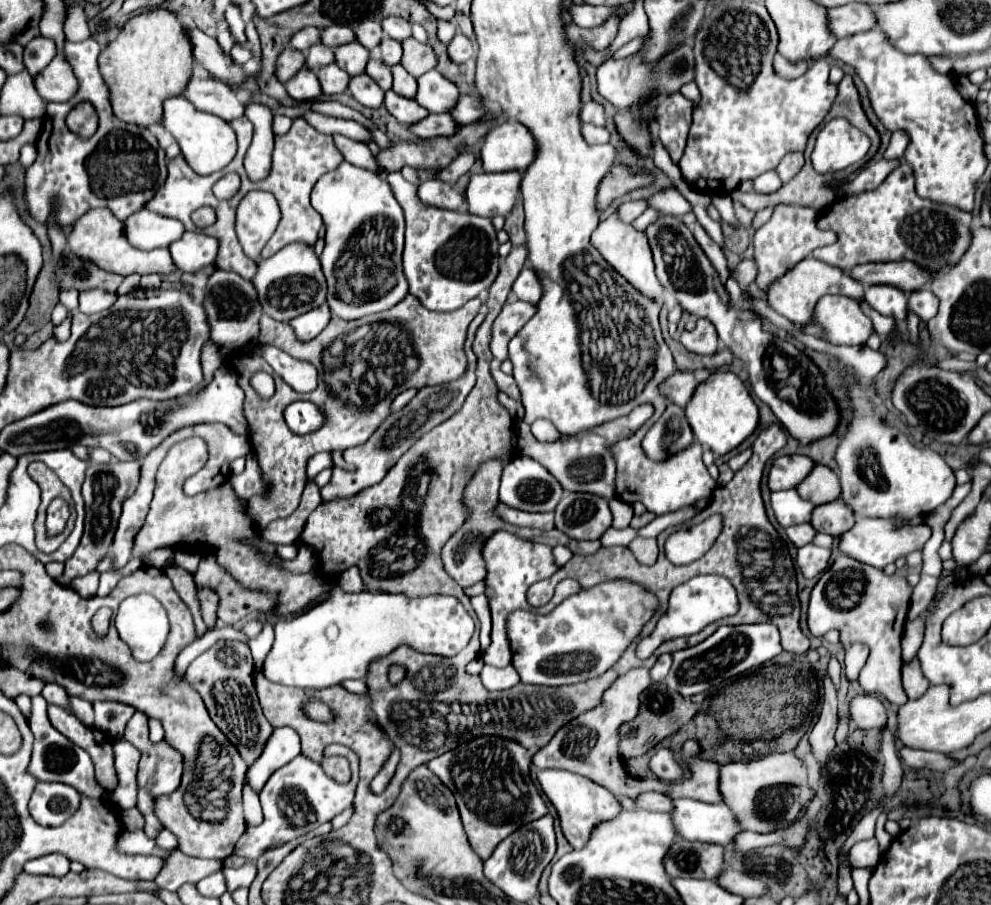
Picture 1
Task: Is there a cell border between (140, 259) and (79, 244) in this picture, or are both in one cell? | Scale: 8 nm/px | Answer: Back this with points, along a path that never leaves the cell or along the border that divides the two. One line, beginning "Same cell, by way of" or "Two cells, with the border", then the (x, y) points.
Same cell, by way of (109, 252)

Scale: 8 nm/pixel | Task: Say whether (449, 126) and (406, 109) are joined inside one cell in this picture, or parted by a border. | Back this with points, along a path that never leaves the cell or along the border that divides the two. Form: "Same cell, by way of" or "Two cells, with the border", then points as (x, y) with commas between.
Two cells, with the border (409, 127), (411, 125), (414, 125), (415, 123), (421, 122), (422, 120), (424, 120), (425, 117), (428, 117), (431, 113)

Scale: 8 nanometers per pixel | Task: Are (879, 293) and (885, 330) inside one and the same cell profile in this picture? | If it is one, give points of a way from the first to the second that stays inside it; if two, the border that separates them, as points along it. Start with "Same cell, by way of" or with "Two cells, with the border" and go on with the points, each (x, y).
Two cells, with the border (865, 300), (880, 314), (893, 317), (897, 321), (897, 328)

